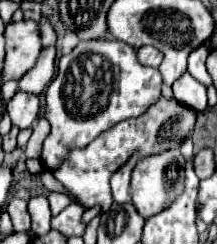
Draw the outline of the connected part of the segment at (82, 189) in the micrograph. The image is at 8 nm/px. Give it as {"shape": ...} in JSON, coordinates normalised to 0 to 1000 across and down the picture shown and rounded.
{"shape":[[[742,398],[724,430],[687,439],[687,455],[631,488],[585,488],[512,520],[502,537],[475,537],[447,570],[429,570],[401,602],[382,611],[336,611],[300,660],[244,693],[244,717],[263,742],[281,742],[373,832],[392,857],[429,840],[465,840],[475,865],[493,865],[521,840],[512,807],[512,766],[502,734],[558,684],[613,619],[650,619],[650,635],[705,635],[724,619],[770,619],[770,611],[825,611],[825,586],[843,561],[880,553],[899,480],[862,439],[834,439],[797,414],[770,414]]]}

